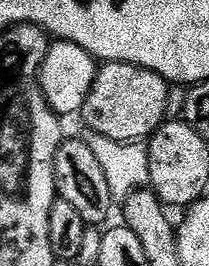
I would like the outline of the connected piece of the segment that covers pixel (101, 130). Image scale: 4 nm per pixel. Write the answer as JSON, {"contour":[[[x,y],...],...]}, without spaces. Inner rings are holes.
{"contour":[[[104,63],[84,102],[82,120],[93,135],[110,137],[110,141],[138,143],[151,139],[153,133],[169,118],[170,84],[158,73],[129,63]]]}

